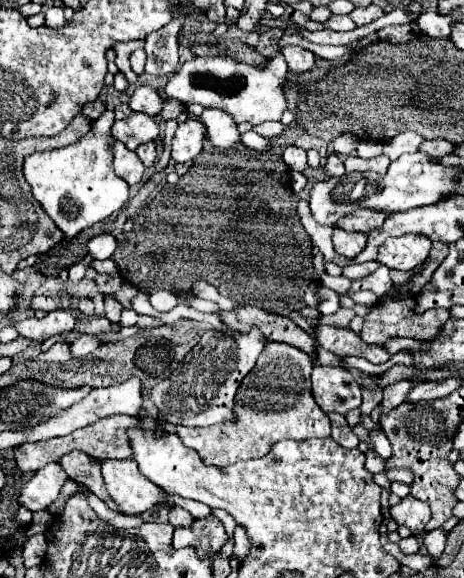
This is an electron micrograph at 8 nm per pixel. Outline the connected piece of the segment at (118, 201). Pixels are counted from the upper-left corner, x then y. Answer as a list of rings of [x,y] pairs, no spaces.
[[[107,109],[91,125],[91,131],[83,139],[61,149],[41,151],[25,157],[23,173],[31,185],[31,193],[45,209],[45,213],[55,221],[55,225],[63,231],[65,239],[71,239],[83,229],[105,221],[109,215],[119,211],[129,197],[129,185],[113,171],[113,123],[115,115],[111,109]]]

